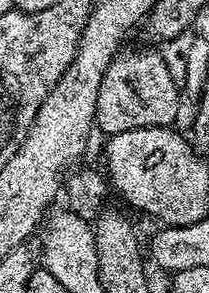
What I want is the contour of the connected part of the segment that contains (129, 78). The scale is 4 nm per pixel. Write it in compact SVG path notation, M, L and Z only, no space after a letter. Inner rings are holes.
M121 49L106 68L98 92L95 125L104 136L147 126L171 127L180 114L180 96L182 90L170 80L169 69L159 49Z

